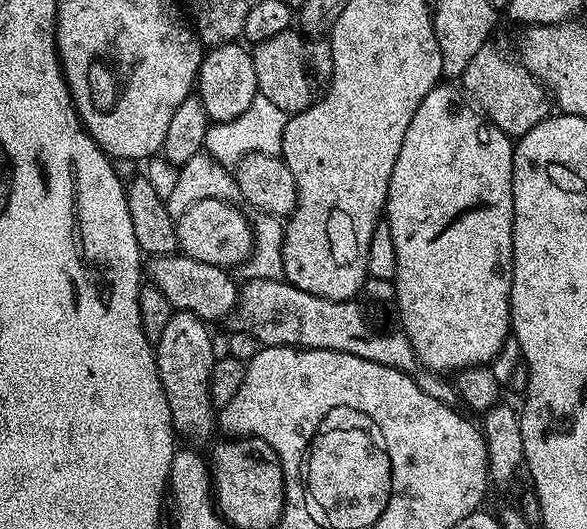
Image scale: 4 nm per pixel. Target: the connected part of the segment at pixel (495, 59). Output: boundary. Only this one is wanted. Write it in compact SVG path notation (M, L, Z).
M494 43L485 44L470 60L461 78L461 88L483 116L512 139L533 131L549 115L549 94L543 84L518 60L510 61L506 51Z

